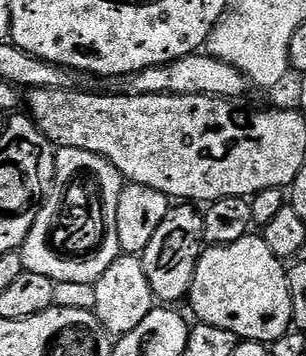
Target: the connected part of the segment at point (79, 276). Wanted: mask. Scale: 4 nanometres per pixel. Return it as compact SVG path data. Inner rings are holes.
M56 149L55 184L57 186L60 184L60 187L71 185L74 178L86 167L100 169L100 177L104 177L104 189L108 192L108 242L104 244L104 249L100 249L100 253L96 253L96 257L92 257L92 261L78 263L76 261L60 261L57 257L52 257L52 253L48 253L48 245L44 245L44 229L48 229L48 220L52 219L52 209L56 209L56 205L44 205L44 208L40 210L38 219L34 223L34 227L30 231L30 235L24 241L22 252L24 254L25 270L34 275L46 275L46 279L50 279L53 283L82 283L91 285L104 274L106 267L110 267L110 263L114 263L122 255L120 244L118 243L118 195L122 188L120 172L107 159L94 155L90 151Z

